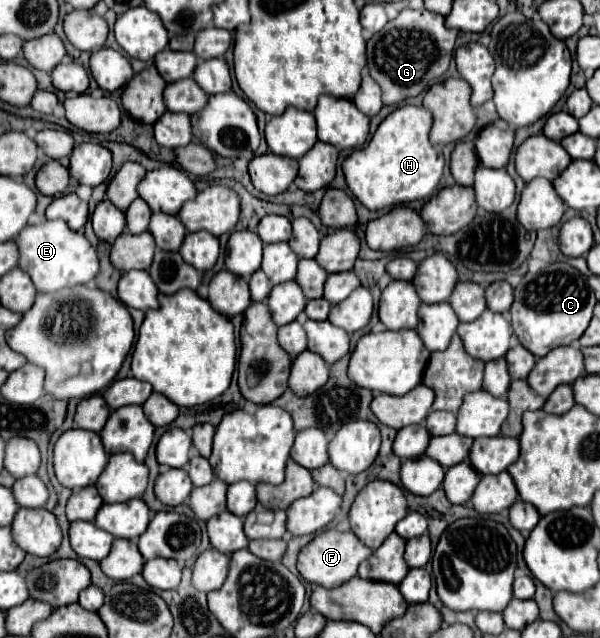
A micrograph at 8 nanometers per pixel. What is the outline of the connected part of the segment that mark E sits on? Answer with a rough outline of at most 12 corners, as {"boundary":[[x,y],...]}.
{"boundary":[[62,219],[26,225],[18,267],[36,291],[92,283],[100,265]]}

